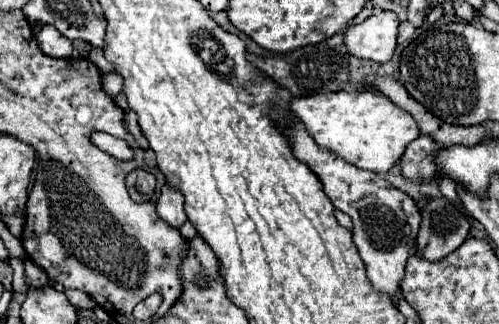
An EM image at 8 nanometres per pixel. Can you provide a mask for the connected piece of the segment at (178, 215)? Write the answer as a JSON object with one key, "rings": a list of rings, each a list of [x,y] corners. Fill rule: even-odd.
{"rings":[[[164,184],[162,186],[162,194],[158,198],[158,204],[156,204],[156,212],[170,226],[174,226],[174,228],[182,226],[186,222],[182,192],[174,190],[174,186],[170,186],[170,184]]]}

